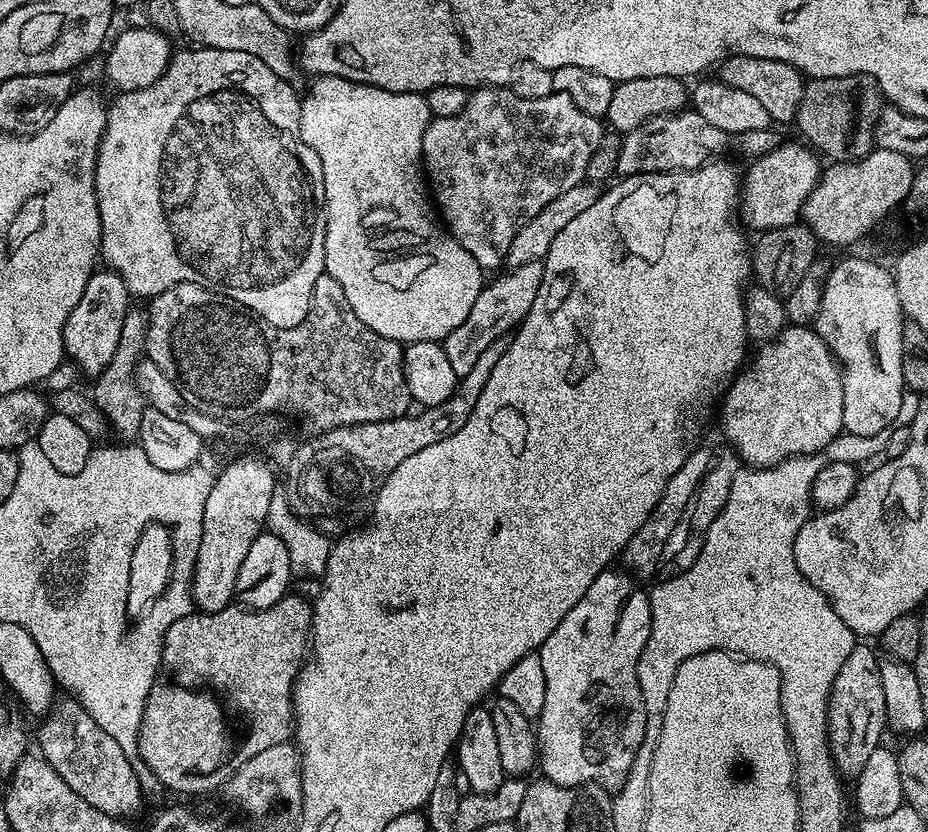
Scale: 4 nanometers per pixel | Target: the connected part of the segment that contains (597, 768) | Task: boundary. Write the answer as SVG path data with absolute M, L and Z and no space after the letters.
M602 571L598 574L598 578L594 578L594 582L590 582L590 590L586 590L586 594L582 594L582 598L578 598L578 606L574 606L574 610L570 610L570 614L566 614L566 618L562 618L562 622L558 622L554 634L550 634L550 638L546 638L546 642L542 642L542 646L538 649L542 658L542 671L546 674L546 703L542 706L542 714L534 724L538 745L538 768L539 771L544 771L541 772L543 779L552 780L563 788L579 788L582 784L597 784L609 790L619 790L630 774L630 766L634 762L634 758L638 754L638 746L642 746L642 738L646 734L648 715L646 714L646 702L642 702L642 686L638 686L636 667L652 629L649 593L643 592L640 589L643 587L638 583L636 577L627 571L612 571Z

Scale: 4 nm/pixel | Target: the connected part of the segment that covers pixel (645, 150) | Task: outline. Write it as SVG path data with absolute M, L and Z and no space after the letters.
M693 110L672 112L669 116L655 116L642 126L623 133L618 150L617 173L621 177L637 176L643 172L685 172L701 168L713 158L725 155L730 136L706 122Z

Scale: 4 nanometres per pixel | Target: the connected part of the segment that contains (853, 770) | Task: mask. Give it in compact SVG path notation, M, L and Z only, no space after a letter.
M857 643L854 650L850 650L850 654L846 654L846 662L842 662L842 670L838 670L838 678L834 678L834 686L830 690L830 698L828 699L828 741L830 742L830 754L832 755L832 761L836 764L836 770L844 778L855 778L860 775L862 766L866 766L867 760L870 758L870 754L874 754L876 748L881 747L882 741L880 740L886 733L886 725L888 722L888 715L886 714L886 697L882 694L882 678L880 677L880 662L881 657L875 656L870 649L867 648L867 643Z

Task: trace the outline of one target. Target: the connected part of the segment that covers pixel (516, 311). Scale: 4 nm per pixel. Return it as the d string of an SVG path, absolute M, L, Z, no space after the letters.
M531 260L517 268L501 271L499 273L501 276L497 280L489 279L485 283L484 289L478 294L478 302L474 302L470 314L466 314L466 322L462 322L462 326L458 326L458 330L454 330L442 342L446 358L450 358L450 367L454 369L454 374L458 378L474 370L474 362L478 362L486 346L507 337L509 333L519 328L530 306L534 306L534 298L538 298L538 286L542 286L543 273L543 263Z

